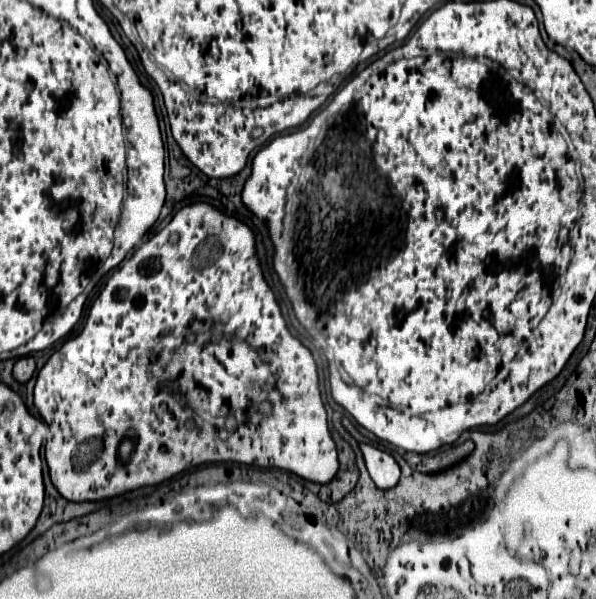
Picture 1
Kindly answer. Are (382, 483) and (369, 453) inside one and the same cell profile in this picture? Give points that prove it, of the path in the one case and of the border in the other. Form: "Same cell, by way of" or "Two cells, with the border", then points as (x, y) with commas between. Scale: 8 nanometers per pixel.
Same cell, by way of (379, 468)

